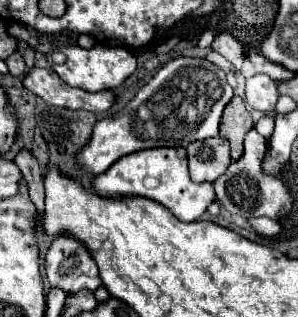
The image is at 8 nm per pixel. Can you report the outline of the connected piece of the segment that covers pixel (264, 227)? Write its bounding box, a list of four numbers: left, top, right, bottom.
[248,218,282,236]

